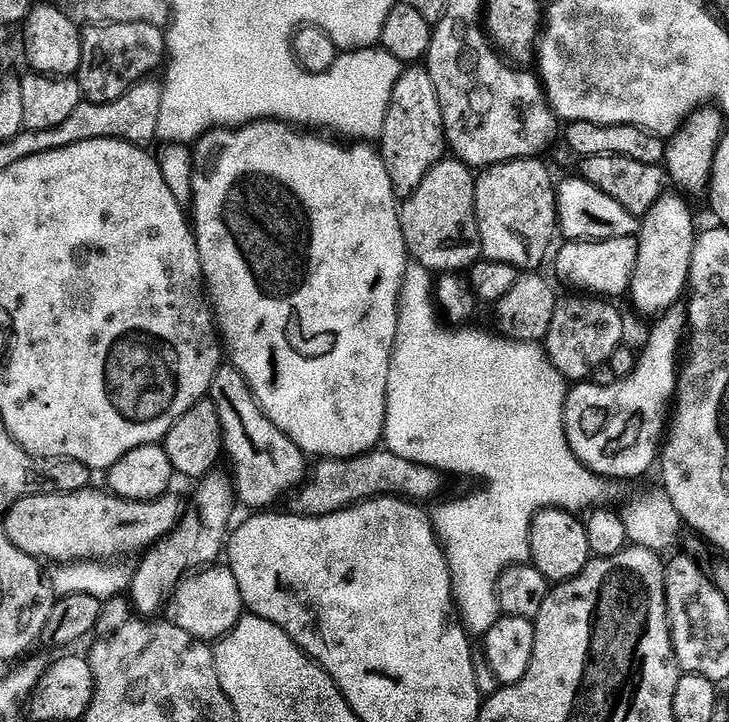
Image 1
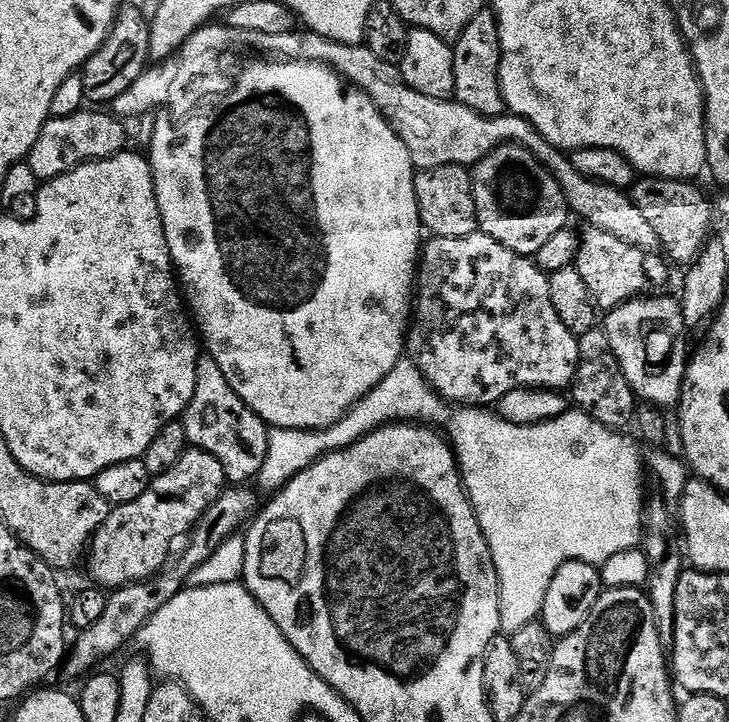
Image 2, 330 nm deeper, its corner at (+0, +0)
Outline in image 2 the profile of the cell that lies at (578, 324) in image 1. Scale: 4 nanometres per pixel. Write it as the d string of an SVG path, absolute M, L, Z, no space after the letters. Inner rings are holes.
M597 330L580 340L580 362L576 365L576 379L570 385L571 399L576 399L575 407L584 412L594 422L623 433L624 427L635 421L638 411L638 397L630 382L622 374L603 331Z

